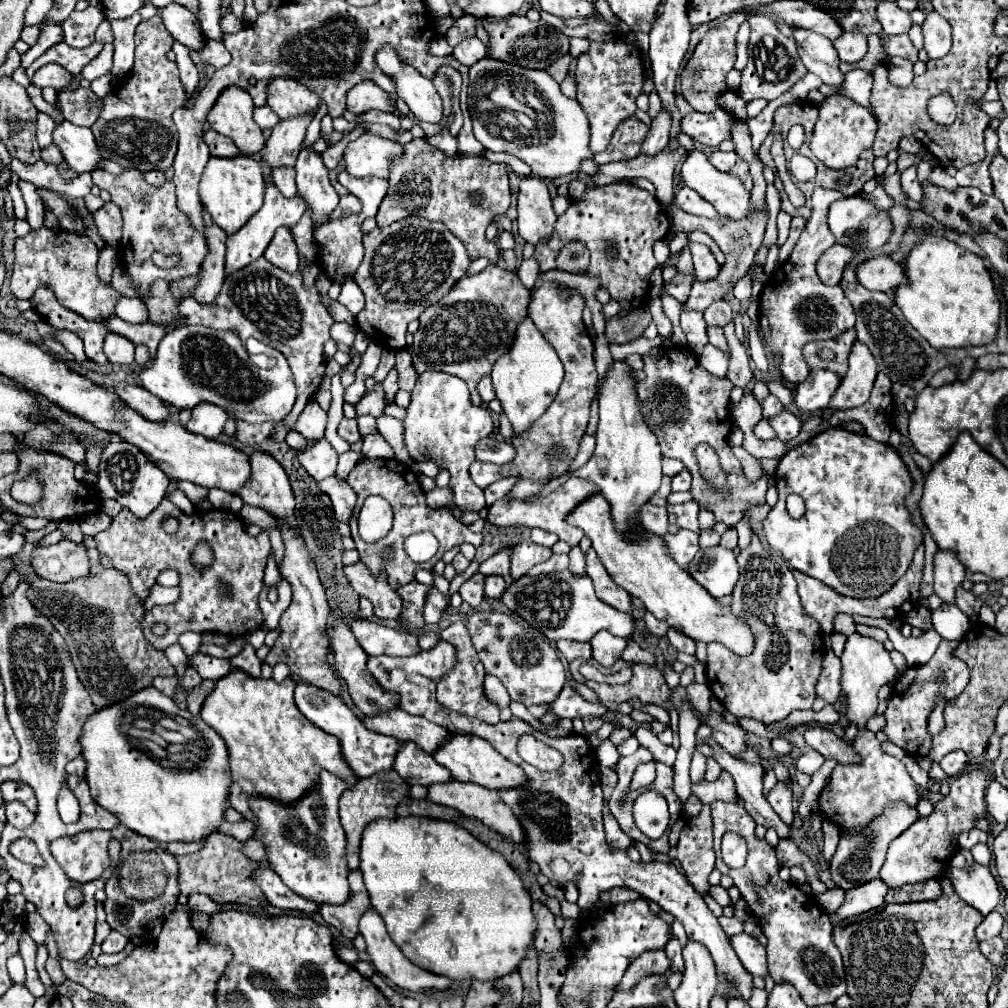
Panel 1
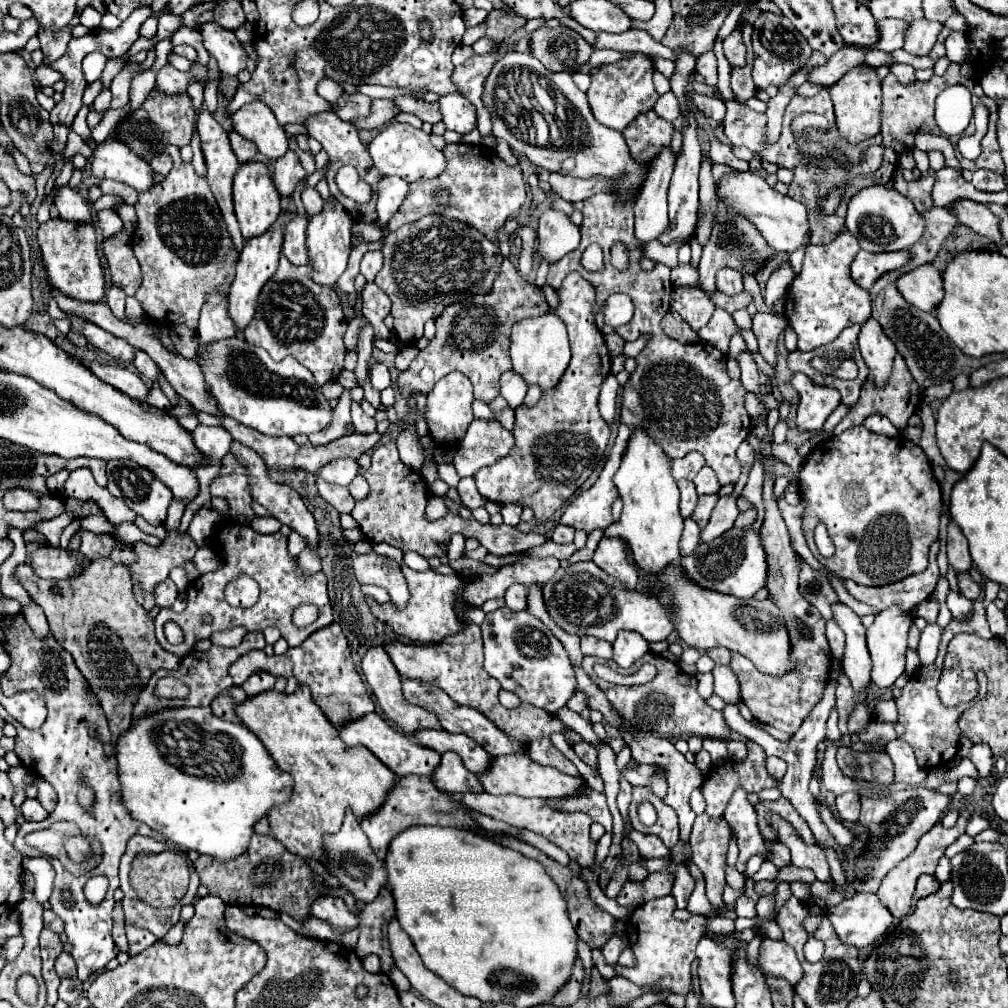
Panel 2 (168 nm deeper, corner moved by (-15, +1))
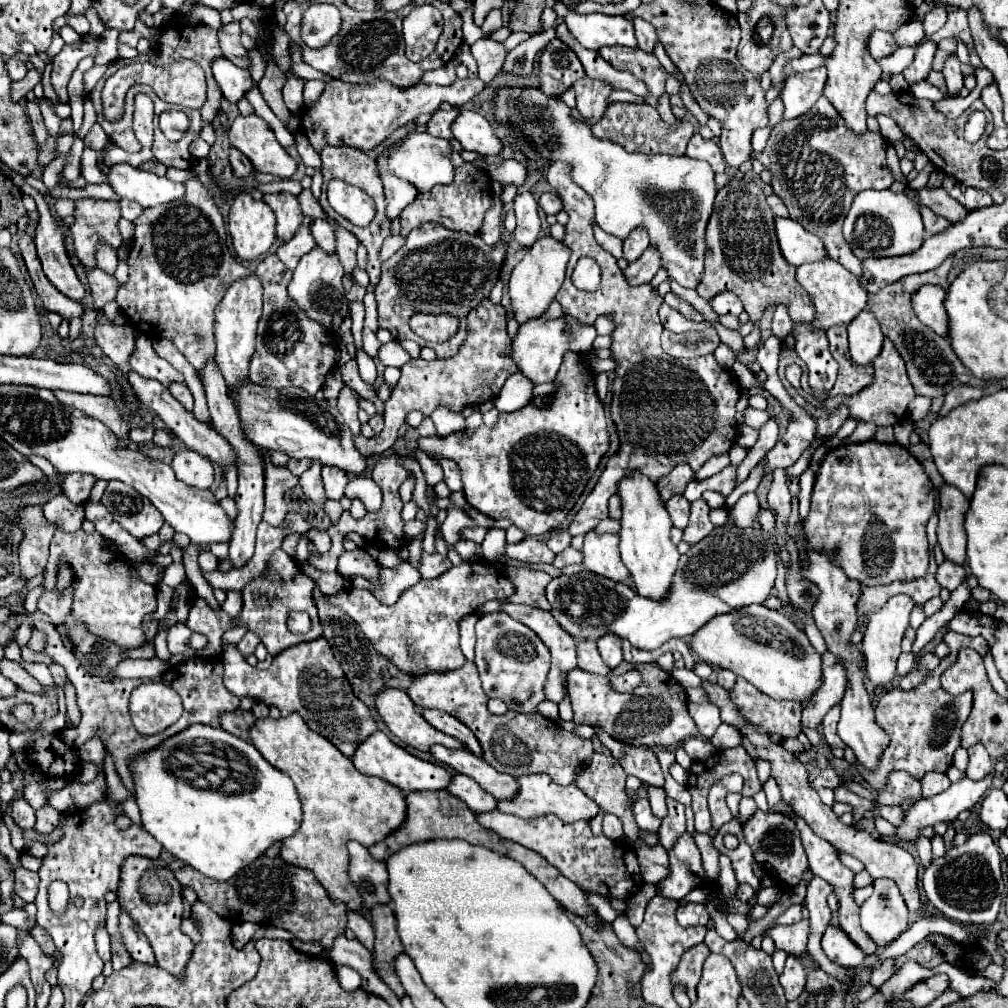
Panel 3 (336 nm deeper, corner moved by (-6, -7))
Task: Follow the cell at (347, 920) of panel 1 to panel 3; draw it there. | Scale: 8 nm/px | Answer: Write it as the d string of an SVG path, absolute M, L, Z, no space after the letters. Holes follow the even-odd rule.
M378 904L370 910L374 930L376 930L376 944L374 944L374 966L380 978L398 994L398 998L404 996L404 988L398 980L394 960L398 954L404 952L404 946L396 932L396 916L394 910L388 904Z

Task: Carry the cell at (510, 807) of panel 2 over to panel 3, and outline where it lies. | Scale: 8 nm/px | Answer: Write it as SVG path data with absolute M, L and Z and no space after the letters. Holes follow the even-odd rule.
M498 810L478 814L478 822L484 828L494 830L498 836L512 840L512 842L518 842L518 844L538 852L562 876L566 876L568 880L578 884L582 890L600 894L606 900L628 900L644 884L634 852L628 846L622 848L618 842L614 842L602 834L600 836L590 834L586 838L586 832L590 832L588 822L564 824L556 816L542 816L542 818L534 818L534 820L524 820L524 818L518 818L512 814L502 814ZM624 852L626 852L626 862L624 862Z

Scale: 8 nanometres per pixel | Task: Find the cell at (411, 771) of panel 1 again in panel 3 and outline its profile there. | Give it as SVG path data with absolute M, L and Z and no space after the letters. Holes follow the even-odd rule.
M456 774L452 784L448 786L448 790L450 790L450 794L464 800L476 814L496 810L498 800L494 796L490 796L484 788L480 788L472 778L466 778L464 774Z

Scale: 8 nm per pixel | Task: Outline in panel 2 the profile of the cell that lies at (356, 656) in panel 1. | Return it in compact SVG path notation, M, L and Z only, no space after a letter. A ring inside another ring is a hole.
M381 646L369 648L369 650L365 652L365 656L363 656L363 660L361 660L361 670L363 670L363 674L365 674L365 680L367 680L369 688L373 690L373 696L377 698L377 702L379 702L379 706L381 706L381 710L385 712L385 716L387 716L391 722L395 722L395 726L397 726L401 732L413 734L413 732L417 732L417 730L421 730L421 728L441 728L439 722L437 722L437 718L435 718L429 710L425 710L425 708L421 708L421 706L411 706L411 704L405 702L405 698L403 698L403 694L401 694L401 676L399 676L399 672L395 670L393 662L389 660L387 652L385 652Z

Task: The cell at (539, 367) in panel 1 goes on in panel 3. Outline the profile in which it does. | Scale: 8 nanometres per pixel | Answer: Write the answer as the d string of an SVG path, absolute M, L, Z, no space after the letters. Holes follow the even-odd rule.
M572 316L562 318L536 318L528 324L522 324L514 342L512 342L512 358L520 366L520 372L528 376L534 384L552 382L560 370L562 358L566 352L587 353L592 350L596 338L596 328L590 324L580 324Z

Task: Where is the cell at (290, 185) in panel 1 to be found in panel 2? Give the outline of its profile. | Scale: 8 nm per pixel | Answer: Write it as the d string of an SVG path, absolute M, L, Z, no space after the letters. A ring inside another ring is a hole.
M305 186L305 188L303 188L303 192L301 192L301 200L303 200L305 210L307 210L309 216L317 214L317 212L321 210L321 206L323 206L323 198L319 196L319 192L317 192L313 186Z

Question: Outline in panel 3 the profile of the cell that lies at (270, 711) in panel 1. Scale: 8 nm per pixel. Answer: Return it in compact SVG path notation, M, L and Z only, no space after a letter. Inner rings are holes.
M298 714L278 720L258 720L250 730L250 736L258 752L274 768L286 772L294 780L302 800L304 820L294 836L282 840L282 860L310 870L326 888L330 900L346 904L348 912L364 914L364 900L348 876L350 858L346 842L356 840L362 846L370 846L390 836L390 832L396 832L406 820L406 794L384 780L360 774L352 760L334 744L324 736L310 732Z

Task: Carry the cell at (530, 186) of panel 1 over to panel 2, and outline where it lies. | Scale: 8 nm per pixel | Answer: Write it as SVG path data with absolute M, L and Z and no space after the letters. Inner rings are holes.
M549 208L539 218L537 228L537 252L547 262L557 262L567 252L579 246L579 226L575 226L565 212Z

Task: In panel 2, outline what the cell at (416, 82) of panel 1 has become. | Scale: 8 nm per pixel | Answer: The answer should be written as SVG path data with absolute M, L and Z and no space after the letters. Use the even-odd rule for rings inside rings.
M461 94L439 96L439 108L441 108L441 116L447 130L465 134L477 126L475 106Z

